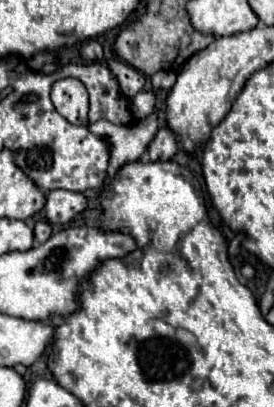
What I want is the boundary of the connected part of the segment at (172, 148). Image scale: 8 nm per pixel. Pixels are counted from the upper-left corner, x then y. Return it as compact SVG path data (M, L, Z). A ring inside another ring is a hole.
M162 126L148 146L148 158L152 162L170 160L176 154L176 150L178 150L178 136L170 128Z

